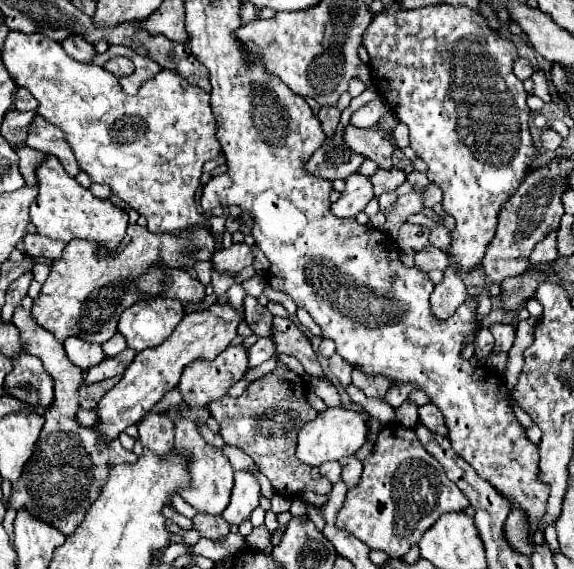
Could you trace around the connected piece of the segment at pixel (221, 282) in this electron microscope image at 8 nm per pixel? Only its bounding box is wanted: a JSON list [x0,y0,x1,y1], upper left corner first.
[211,271,235,297]

